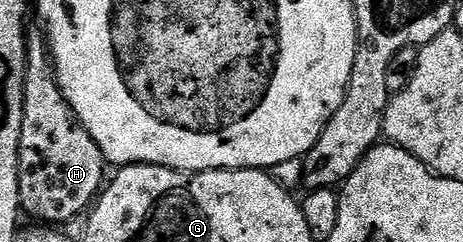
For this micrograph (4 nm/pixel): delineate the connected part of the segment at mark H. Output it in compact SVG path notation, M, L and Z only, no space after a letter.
M31 35L26 49L28 70L24 90L24 130L20 134L20 202L23 213L34 219L31 221L62 226L60 224L76 219L95 203L107 179L108 165L100 146L78 120L58 85L45 35Z

